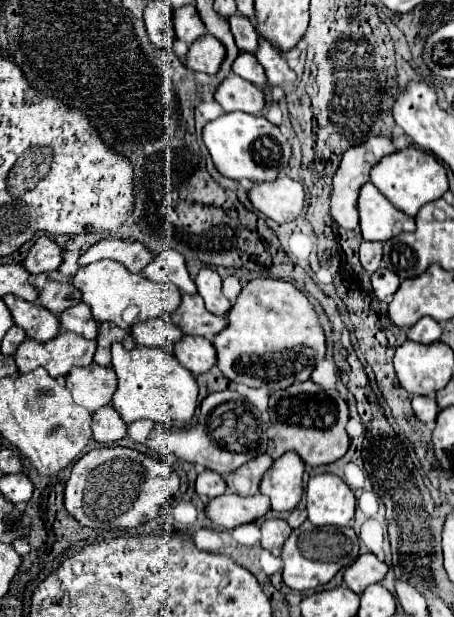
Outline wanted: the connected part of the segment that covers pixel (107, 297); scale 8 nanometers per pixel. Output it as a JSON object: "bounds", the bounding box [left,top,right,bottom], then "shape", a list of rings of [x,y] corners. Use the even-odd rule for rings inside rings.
{"bounds":[72,260,182,330],"shape":[[[100,260],[90,266],[84,266],[78,270],[78,274],[72,280],[82,292],[82,302],[86,302],[92,308],[92,316],[96,322],[114,322],[116,326],[124,330],[130,330],[132,324],[136,322],[172,314],[182,302],[182,294],[174,284],[150,282],[142,274],[130,274],[120,262],[114,262],[114,260]],[[130,308],[136,308],[136,314],[132,320],[128,320],[126,316],[126,310]]]}

